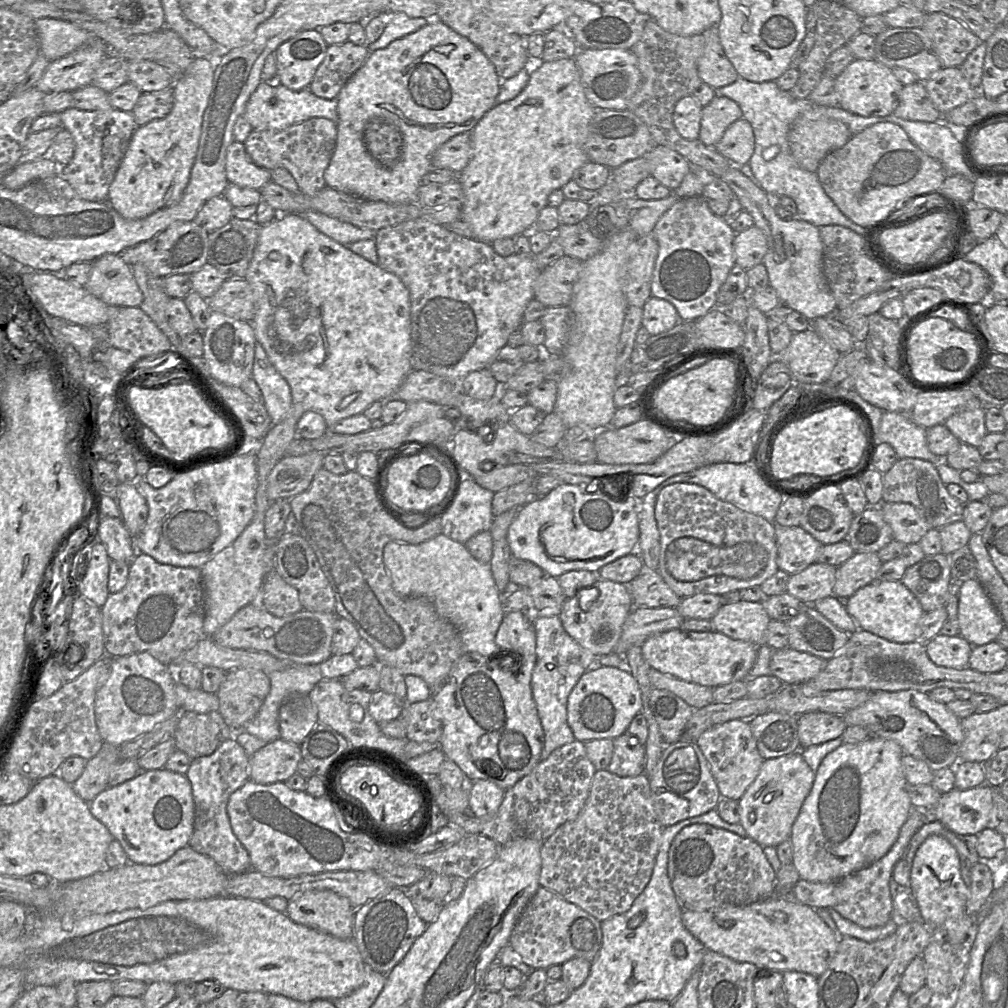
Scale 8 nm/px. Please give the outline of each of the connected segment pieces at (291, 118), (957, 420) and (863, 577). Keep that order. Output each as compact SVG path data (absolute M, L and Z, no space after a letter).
M261 81L247 102L243 116L247 119L254 130L284 130L292 125L299 124L311 118L327 118L336 123L338 121L338 102L335 99L324 99L314 95L309 88L293 91L275 81Z
M985 407L957 412L950 416L944 425L960 442L978 447L987 434Z
M855 553L837 567L833 595L838 599L848 599L858 589L875 582L882 564L877 553Z

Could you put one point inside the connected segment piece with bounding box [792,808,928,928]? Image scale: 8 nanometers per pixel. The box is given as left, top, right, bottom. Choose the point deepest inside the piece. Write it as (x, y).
(863, 897)

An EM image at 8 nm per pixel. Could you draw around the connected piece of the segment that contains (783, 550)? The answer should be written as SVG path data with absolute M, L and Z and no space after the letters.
M775 523L777 566L789 575L816 562L822 544L802 527L785 527Z

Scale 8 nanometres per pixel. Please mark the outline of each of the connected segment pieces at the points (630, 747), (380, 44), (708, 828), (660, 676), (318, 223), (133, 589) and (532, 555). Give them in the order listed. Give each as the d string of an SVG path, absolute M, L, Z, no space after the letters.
M627 731L613 739L614 751L607 768L621 777L633 777L645 774L646 750L637 737Z
M393 13L388 16L384 32L378 40L368 45L369 53L387 47L391 42L411 34L430 20L421 17L409 17L404 13Z
M709 824L688 825L675 836L668 852L667 872L682 910L745 906L775 894L776 873L763 847L749 837Z
M653 668L649 669L649 680L654 688L672 692L694 710L713 703L713 688L711 687L687 682Z
M307 211L306 219L321 233L343 245L350 245L360 240L375 238L376 232L358 228L317 211Z
M136 553L129 564L126 585L121 591L109 595L101 612L105 654L110 657L148 652L161 663L172 665L184 651L206 637L203 631L204 589L200 569L161 564L143 553Z
M562 483L545 496L531 498L518 510L507 534L511 555L536 564L554 578L571 570L599 572L606 564L636 552L639 500L614 496L599 486Z

